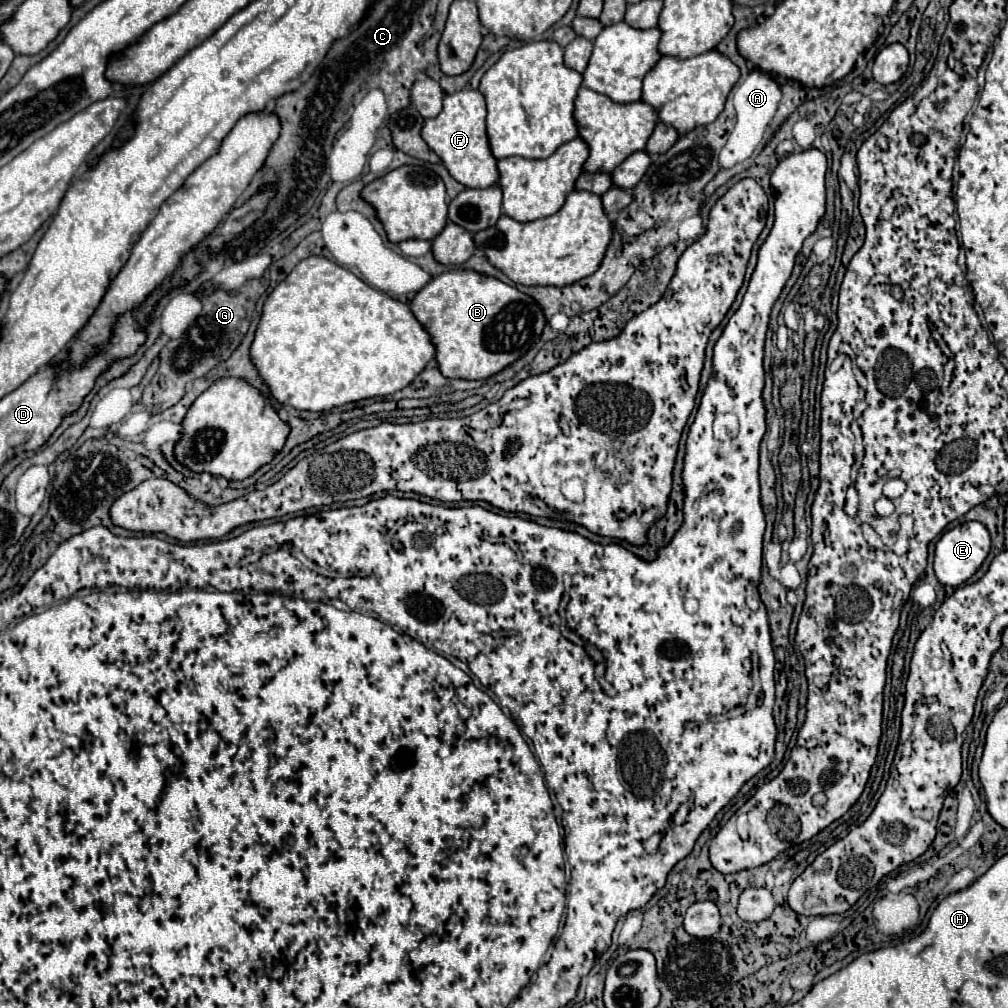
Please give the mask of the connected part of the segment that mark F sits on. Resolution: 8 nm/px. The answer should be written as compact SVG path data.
M460 90L444 96L442 112L436 118L426 118L422 138L434 150L450 176L466 188L488 188L498 180L496 158L488 148L486 136L486 102L478 90Z

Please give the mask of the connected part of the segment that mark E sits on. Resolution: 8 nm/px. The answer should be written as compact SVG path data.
M964 522L940 536L934 552L934 574L944 586L960 586L964 584L986 560L990 552L990 534L980 522Z

